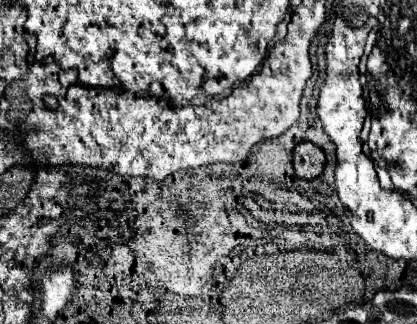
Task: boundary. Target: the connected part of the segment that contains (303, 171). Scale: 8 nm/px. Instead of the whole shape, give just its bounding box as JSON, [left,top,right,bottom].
[294,142,326,178]

